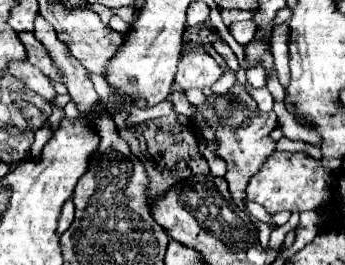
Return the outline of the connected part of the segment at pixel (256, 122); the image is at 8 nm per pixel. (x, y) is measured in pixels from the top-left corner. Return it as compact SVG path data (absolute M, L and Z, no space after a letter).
M227 94L205 96L205 106L195 106L197 114L191 116L189 120L191 120L191 126L197 136L219 142L215 154L219 158L223 158L227 164L225 180L229 184L231 198L241 210L247 212L245 188L247 188L251 176L255 176L255 172L259 172L261 164L275 152L275 140L271 140L271 136L269 136L273 130L271 128L273 116L271 116L271 112L255 112L255 116L247 118L247 112L231 112L231 104L227 104L227 100L231 100L231 96L227 96Z

